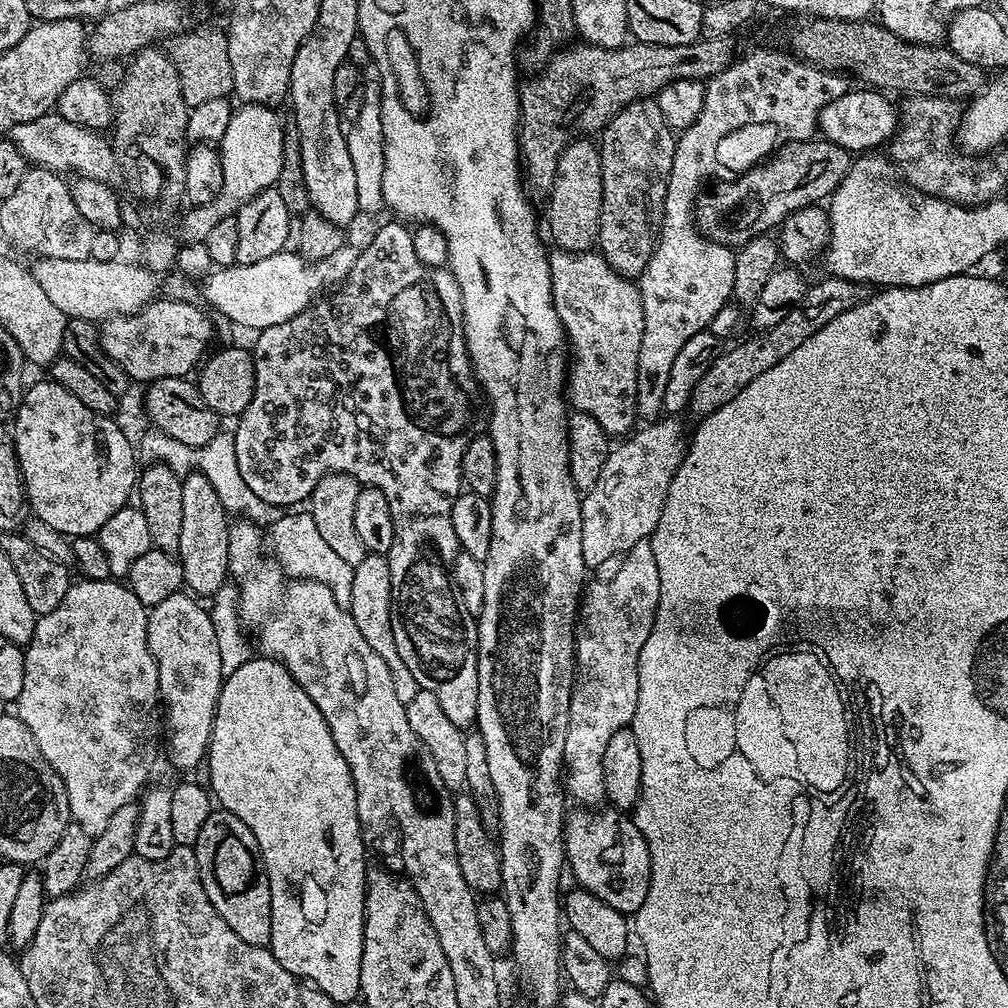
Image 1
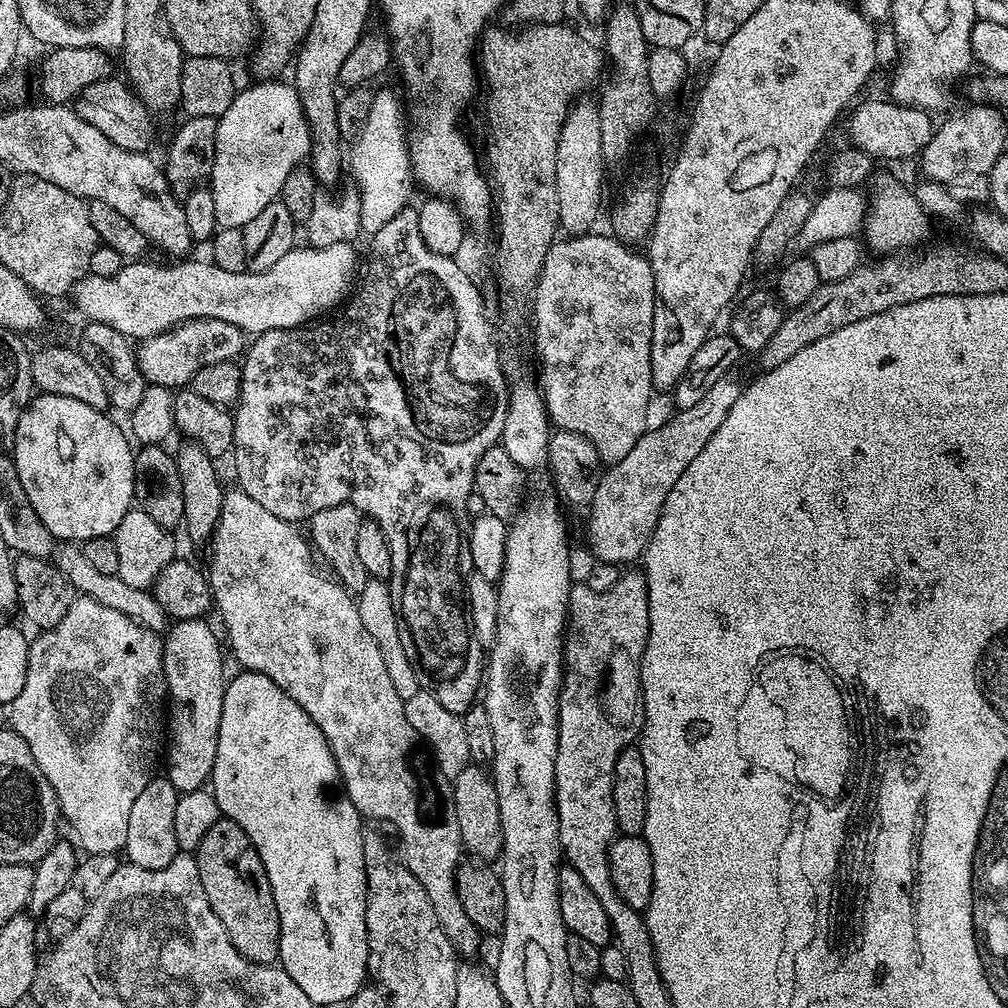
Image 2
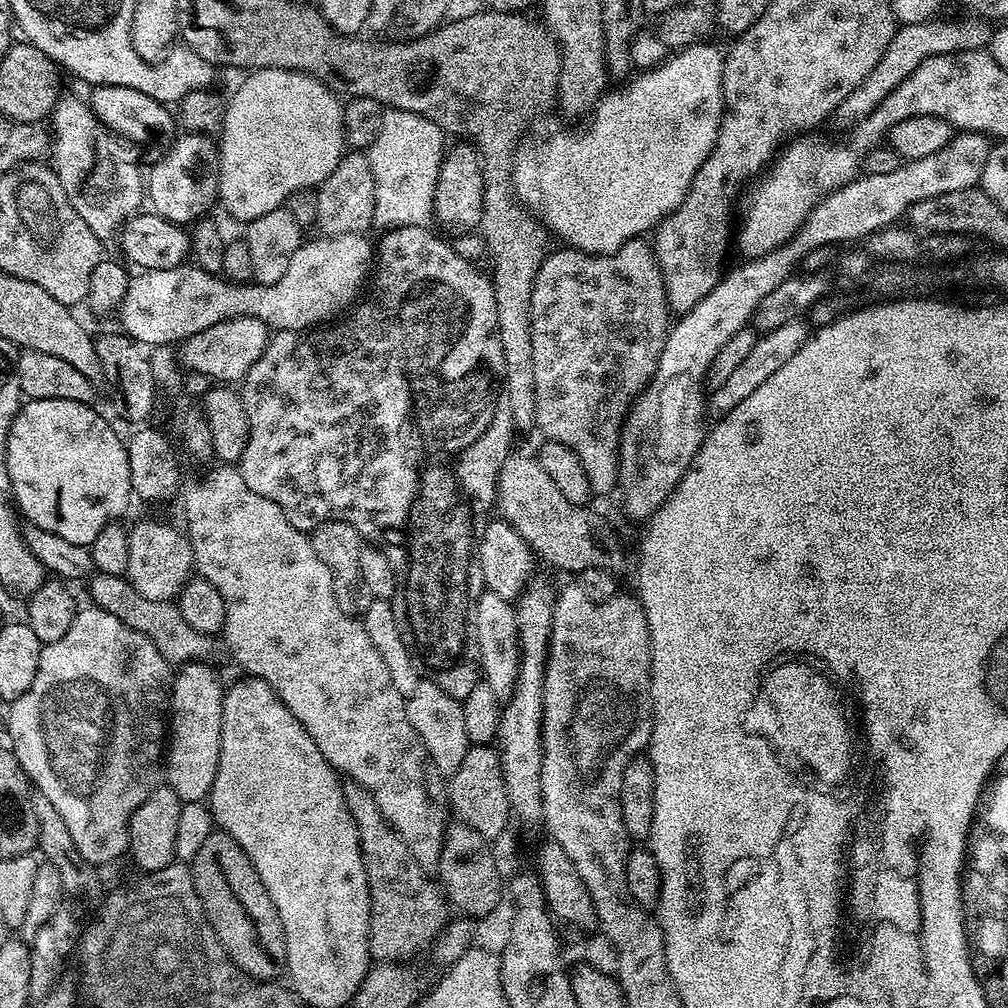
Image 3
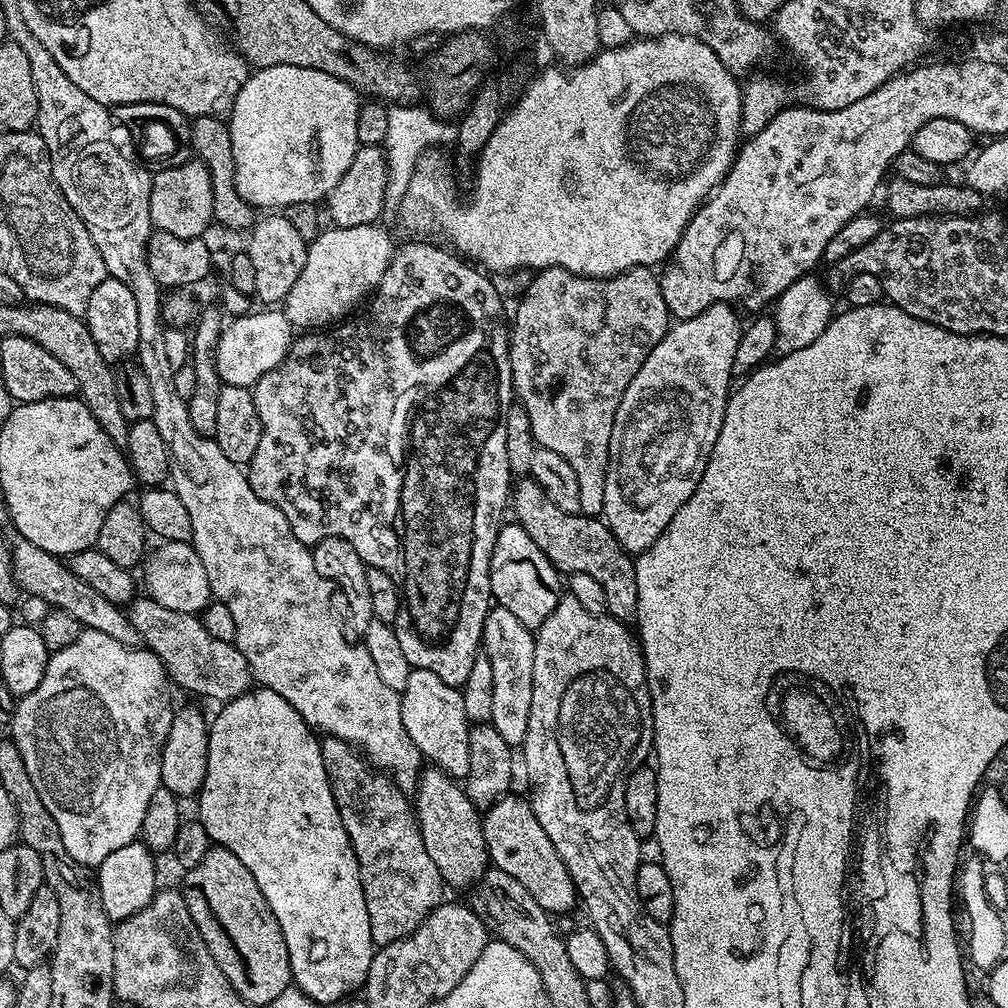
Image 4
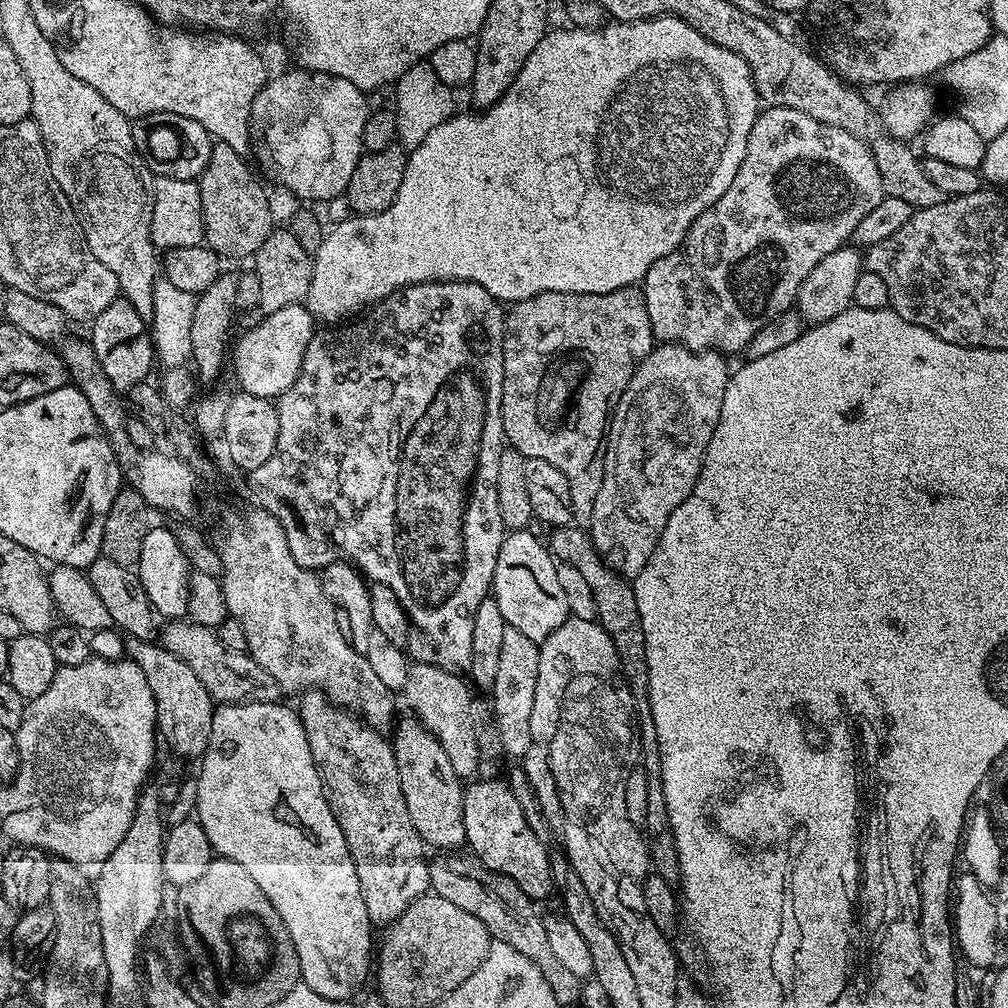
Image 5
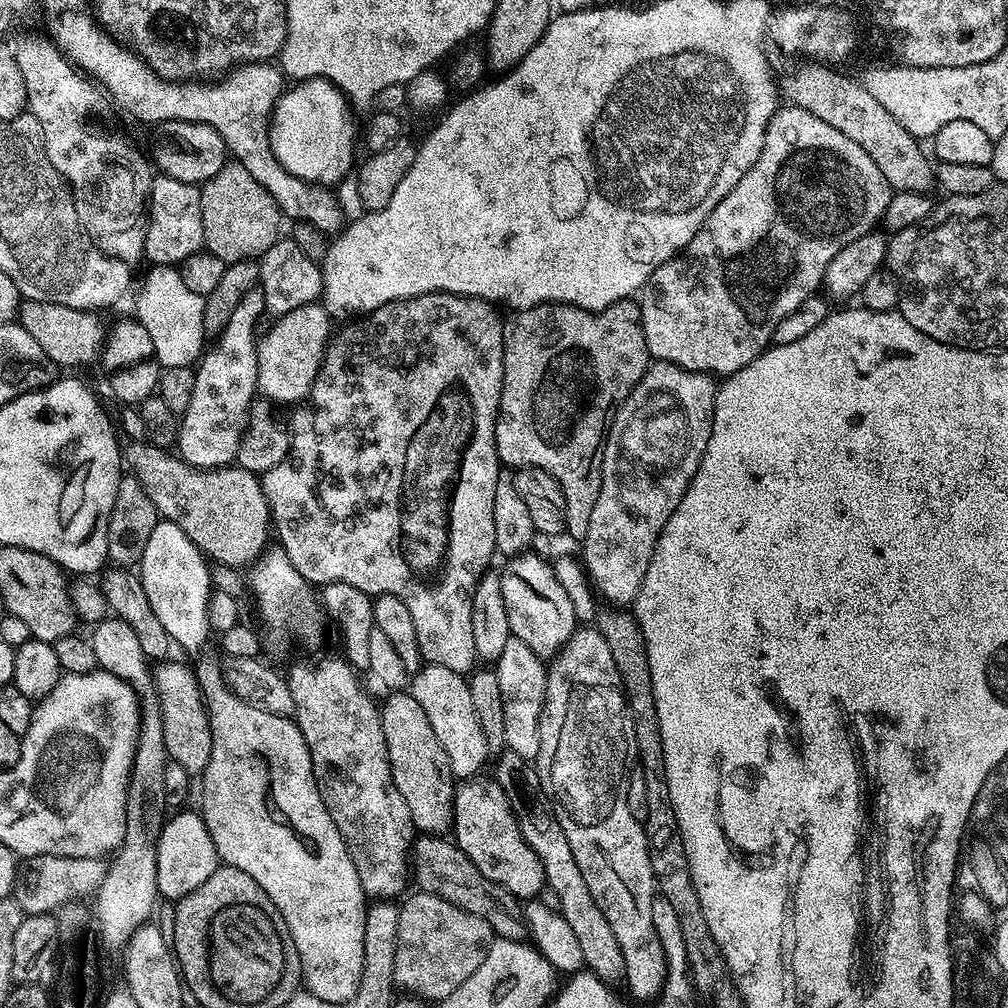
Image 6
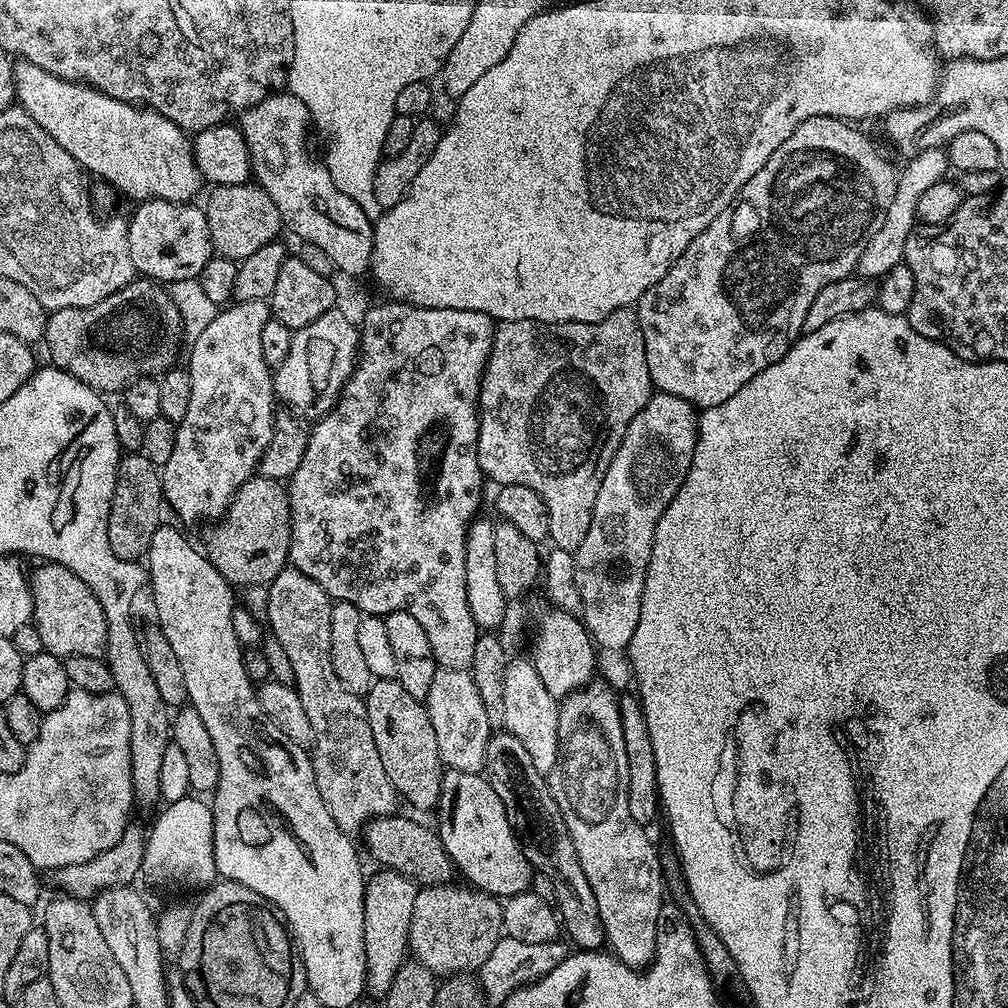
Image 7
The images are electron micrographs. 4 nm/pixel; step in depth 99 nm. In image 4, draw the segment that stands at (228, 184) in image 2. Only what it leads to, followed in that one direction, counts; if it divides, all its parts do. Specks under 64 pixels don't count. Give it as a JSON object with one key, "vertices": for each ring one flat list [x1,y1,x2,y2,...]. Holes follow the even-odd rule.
{"vertices":[[270,66,257,68,249,75,248,80,238,90,238,98,234,102,226,123,230,130,230,142,234,142,234,186,238,186,238,194,246,198,246,202,257,210,283,210,294,202,310,202,316,204,323,201,338,186,342,174,350,170,350,162,354,162,356,149,361,147,358,142,358,110,362,103,361,93,350,87,342,78,334,78,334,74,326,74,322,70,314,70,306,66]]}

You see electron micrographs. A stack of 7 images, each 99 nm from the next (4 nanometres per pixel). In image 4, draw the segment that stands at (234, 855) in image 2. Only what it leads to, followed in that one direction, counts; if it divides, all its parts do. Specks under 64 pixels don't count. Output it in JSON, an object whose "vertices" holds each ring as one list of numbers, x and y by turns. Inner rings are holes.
{"vertices":[[209,847,198,866,183,873,184,901,198,926,198,934,206,942,218,970,226,974,230,986,250,1006,271,1006,274,998,293,983,290,970,290,954,286,950,286,938,282,938,282,926,274,918,274,910,266,902,254,874,234,858,230,850]]}

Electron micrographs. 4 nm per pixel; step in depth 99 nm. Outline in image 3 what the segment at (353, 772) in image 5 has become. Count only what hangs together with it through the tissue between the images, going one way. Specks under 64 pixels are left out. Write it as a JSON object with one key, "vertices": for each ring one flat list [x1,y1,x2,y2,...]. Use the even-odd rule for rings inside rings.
{"vertices":[[351,782,343,785,344,801,360,835,360,849,370,890,368,950,376,962,408,962,423,948,431,949,446,927,446,897,429,873,410,854,406,842,381,814,370,790]]}

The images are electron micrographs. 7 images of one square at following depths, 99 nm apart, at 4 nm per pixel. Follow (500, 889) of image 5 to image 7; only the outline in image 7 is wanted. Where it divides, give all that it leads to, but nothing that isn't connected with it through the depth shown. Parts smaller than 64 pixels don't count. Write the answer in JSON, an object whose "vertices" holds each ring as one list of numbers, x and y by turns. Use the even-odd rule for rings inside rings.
{"vertices":[[400,815,378,816,368,821,363,836,368,843,369,854,380,863,377,865,409,876,417,885,449,883,454,876,454,865,442,846,439,831,432,829,431,832,426,825]]}

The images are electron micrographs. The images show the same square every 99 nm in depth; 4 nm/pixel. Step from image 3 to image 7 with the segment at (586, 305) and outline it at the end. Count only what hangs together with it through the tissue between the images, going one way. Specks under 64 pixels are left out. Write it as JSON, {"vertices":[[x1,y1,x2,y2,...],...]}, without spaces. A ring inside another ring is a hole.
{"vertices":[[631,307,619,308,614,310,614,314,610,314,606,318,602,318,598,322,562,322,561,324,547,324,546,322,538,322,537,320,501,320,495,325,492,333,492,349,490,350,490,358,484,367,484,377,480,383,480,433,478,434,478,442,476,443,476,457,480,463,480,471,485,477,488,476,496,483,496,486,506,484,517,484,518,486,530,486,530,490,534,490,542,498,542,502,546,502,546,510,550,518,550,526,548,534,551,543,557,548,575,553,578,546,582,546,582,538,586,538,586,530,590,530,590,518,594,514,594,498,598,498,598,486,602,486,602,478,606,478,606,470,610,466,610,462,614,458,614,454,618,450,618,446,622,442,622,438,626,434,626,426,630,426,630,422,634,418,634,414,638,414,638,410,642,410,646,406,646,402,654,394,652,387,652,379,650,378,650,370,646,366,646,346,642,338,642,326,637,318,635,311]]}

